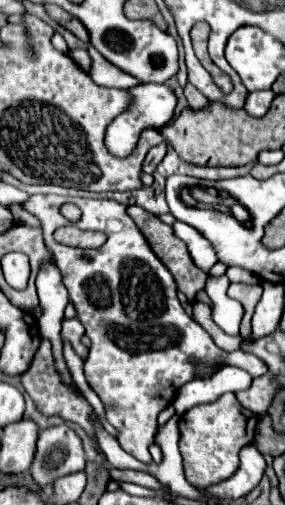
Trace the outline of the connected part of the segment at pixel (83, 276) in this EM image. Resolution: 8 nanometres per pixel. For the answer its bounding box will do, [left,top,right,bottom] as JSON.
[22,194,268,462]

